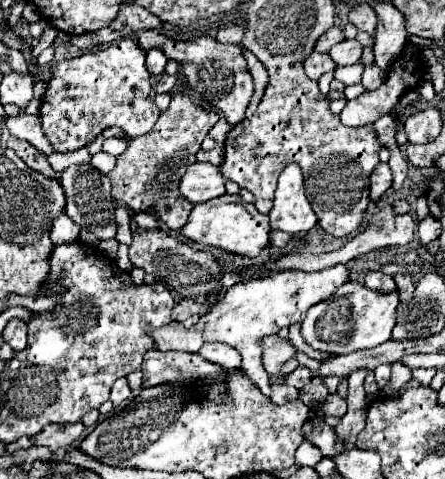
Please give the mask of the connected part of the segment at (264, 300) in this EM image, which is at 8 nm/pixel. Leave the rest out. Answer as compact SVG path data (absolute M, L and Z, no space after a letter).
M335 264L333 268L325 268L319 272L285 270L265 278L241 280L235 286L231 286L223 300L215 304L215 308L209 310L205 316L201 316L195 326L183 328L181 322L175 322L153 332L155 348L163 352L165 350L197 352L203 346L203 342L225 342L241 352L243 370L261 388L261 392L270 397L272 381L261 361L263 338L277 334L283 326L301 322L313 304L327 300L345 282L349 282L349 270L345 264Z

